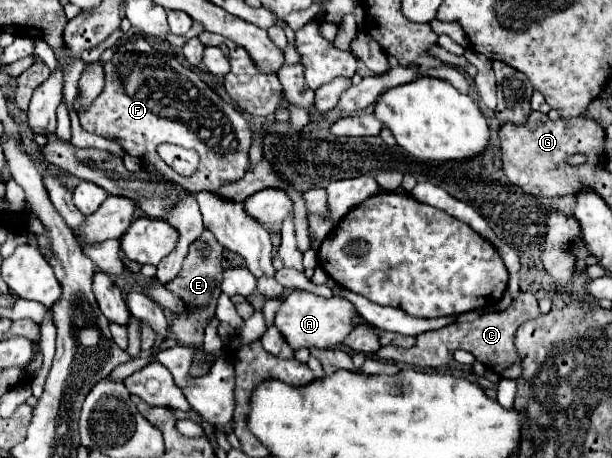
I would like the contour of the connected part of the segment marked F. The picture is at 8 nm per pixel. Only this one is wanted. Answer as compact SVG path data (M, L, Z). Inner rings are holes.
M145 39L123 43L117 51L117 63L105 63L105 89L79 119L85 131L117 139L127 155L137 157L191 193L219 189L223 183L241 179L251 169L249 121L223 101L191 67L181 65L175 57L157 53ZM161 143L195 149L201 157L197 171L191 177L177 175L157 155L157 145Z

